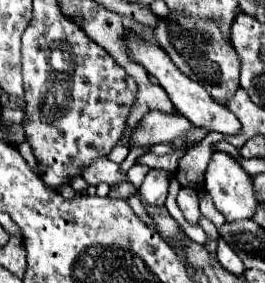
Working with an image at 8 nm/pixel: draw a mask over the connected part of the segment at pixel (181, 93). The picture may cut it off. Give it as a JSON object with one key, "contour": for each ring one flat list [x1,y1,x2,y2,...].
{"contour":[[128,35,126,37,126,49,130,53,130,57,140,63,150,75,154,75,158,79,158,83,164,87,164,91,168,93,170,101,174,103,174,107,186,117,190,119,196,127,212,133,222,133,222,135,240,135,242,131,242,125,238,121,238,117,224,105,220,105,218,101,214,101,210,97,210,93,206,93,206,89,202,89,202,85,198,85,196,81,192,81,190,77,186,77,174,63,172,59,162,51,158,49,156,43,150,43,150,41,144,41,144,39,136,39,134,35]]}

